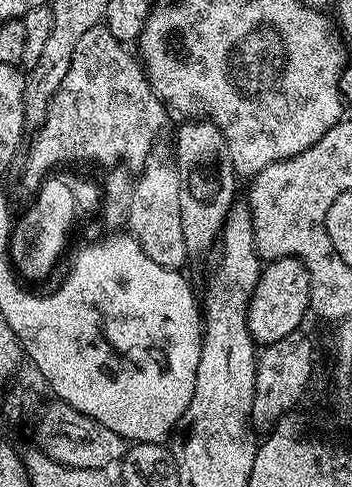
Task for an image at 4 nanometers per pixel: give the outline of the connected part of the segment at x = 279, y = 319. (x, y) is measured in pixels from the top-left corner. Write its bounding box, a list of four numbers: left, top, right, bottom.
[246,256,310,346]

